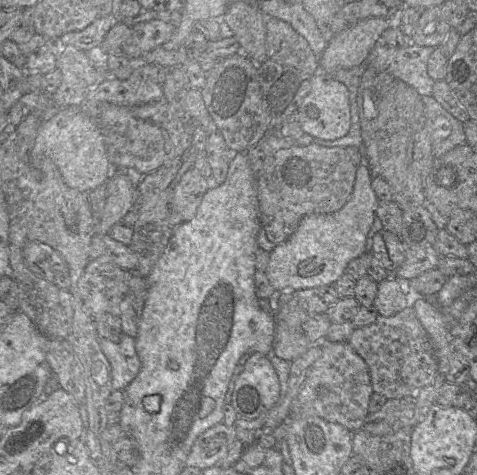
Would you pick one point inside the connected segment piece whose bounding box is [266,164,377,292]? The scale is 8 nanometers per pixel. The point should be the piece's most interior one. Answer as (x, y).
(316, 254)

